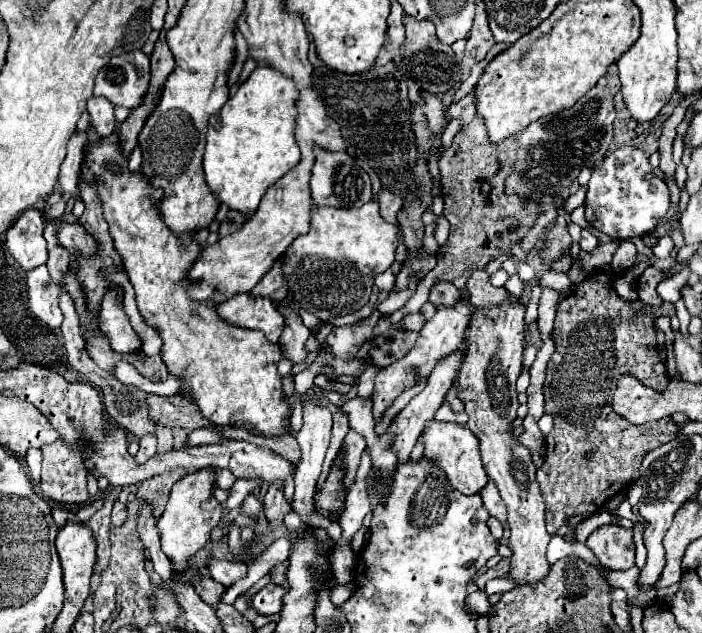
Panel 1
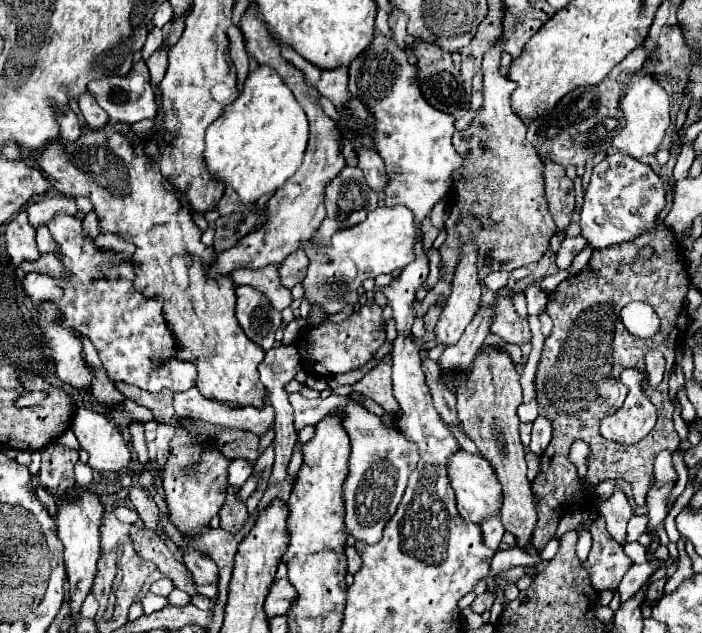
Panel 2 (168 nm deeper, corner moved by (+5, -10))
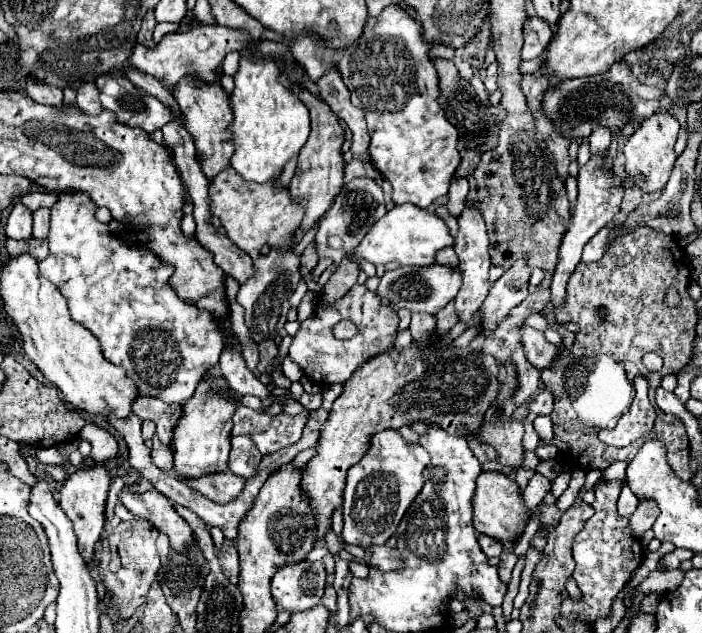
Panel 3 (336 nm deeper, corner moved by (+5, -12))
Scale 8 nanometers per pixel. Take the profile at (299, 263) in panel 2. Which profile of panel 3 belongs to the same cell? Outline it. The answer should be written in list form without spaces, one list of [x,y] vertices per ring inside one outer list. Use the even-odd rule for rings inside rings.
[[[310,244],[310,246],[306,246],[306,250],[300,256],[300,276],[306,276],[316,264],[318,264],[318,256],[314,250],[314,244]]]

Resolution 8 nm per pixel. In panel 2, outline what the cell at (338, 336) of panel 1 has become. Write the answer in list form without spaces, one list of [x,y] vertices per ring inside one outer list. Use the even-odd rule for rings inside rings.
[[[368,300],[364,306],[360,306],[358,312],[354,312],[350,318],[342,322],[328,322],[322,326],[306,328],[304,334],[298,338],[298,354],[302,358],[302,368],[308,374],[316,376],[334,376],[334,374],[344,374],[360,368],[366,364],[378,348],[384,344],[386,332],[384,332],[384,318],[382,318],[382,308],[376,306],[372,300]]]

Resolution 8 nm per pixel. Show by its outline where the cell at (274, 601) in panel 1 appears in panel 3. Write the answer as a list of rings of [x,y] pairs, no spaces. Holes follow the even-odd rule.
[[[298,562],[282,566],[272,578],[272,596],[278,610],[300,612],[320,604],[326,584],[326,570],[320,562]]]

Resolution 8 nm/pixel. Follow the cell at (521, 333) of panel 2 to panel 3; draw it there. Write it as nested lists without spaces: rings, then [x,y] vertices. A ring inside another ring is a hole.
[[[522,326],[520,336],[522,336],[524,352],[526,352],[526,358],[530,360],[530,364],[534,364],[538,370],[548,368],[548,364],[558,354],[558,346],[550,344],[544,338],[544,332],[540,332],[536,328],[530,328],[530,326]]]

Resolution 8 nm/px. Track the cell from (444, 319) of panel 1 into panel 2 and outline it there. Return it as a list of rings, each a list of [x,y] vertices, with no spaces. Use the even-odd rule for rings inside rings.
[[[468,240],[464,246],[462,246],[462,252],[460,252],[460,260],[458,260],[458,266],[456,266],[456,274],[454,274],[454,280],[452,280],[452,294],[448,298],[448,304],[446,304],[446,310],[442,310],[442,316],[436,324],[436,340],[440,344],[454,344],[458,342],[458,338],[462,336],[464,328],[472,322],[476,310],[480,308],[480,296],[482,296],[482,284],[478,280],[478,246],[474,240]]]

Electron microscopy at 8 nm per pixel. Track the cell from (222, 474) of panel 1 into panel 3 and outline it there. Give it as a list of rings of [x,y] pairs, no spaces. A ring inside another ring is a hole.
[[[236,436],[232,438],[232,450],[230,450],[230,462],[228,468],[236,474],[248,480],[258,472],[258,464],[262,460],[262,454],[254,446],[254,442],[248,436]]]

